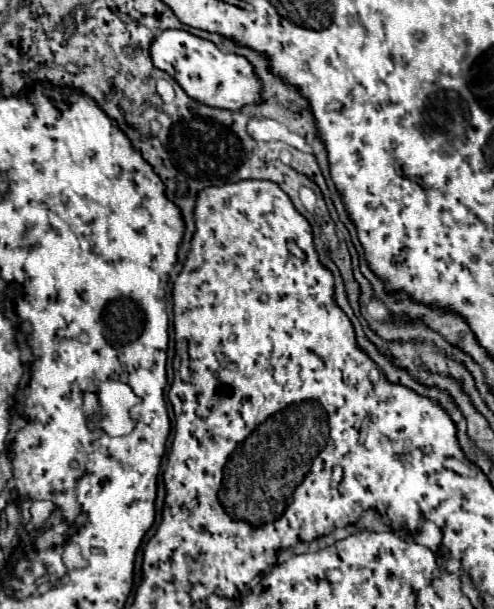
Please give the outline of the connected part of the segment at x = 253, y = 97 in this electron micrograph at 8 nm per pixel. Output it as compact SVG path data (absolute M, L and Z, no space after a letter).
M164 30L150 44L150 56L156 68L170 74L190 98L202 104L226 110L240 110L242 106L256 104L260 100L260 80L252 74L252 66L246 58L222 52L216 44L198 38L186 30Z

